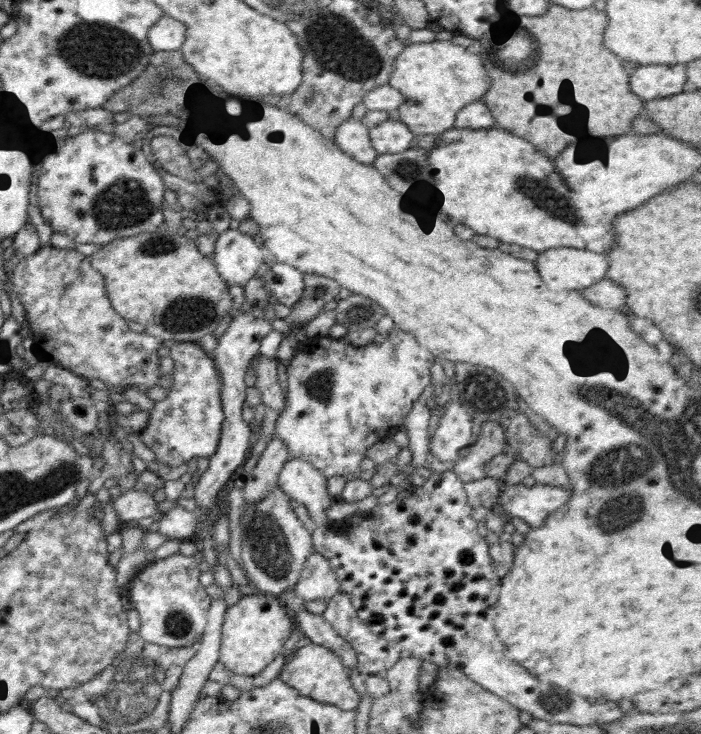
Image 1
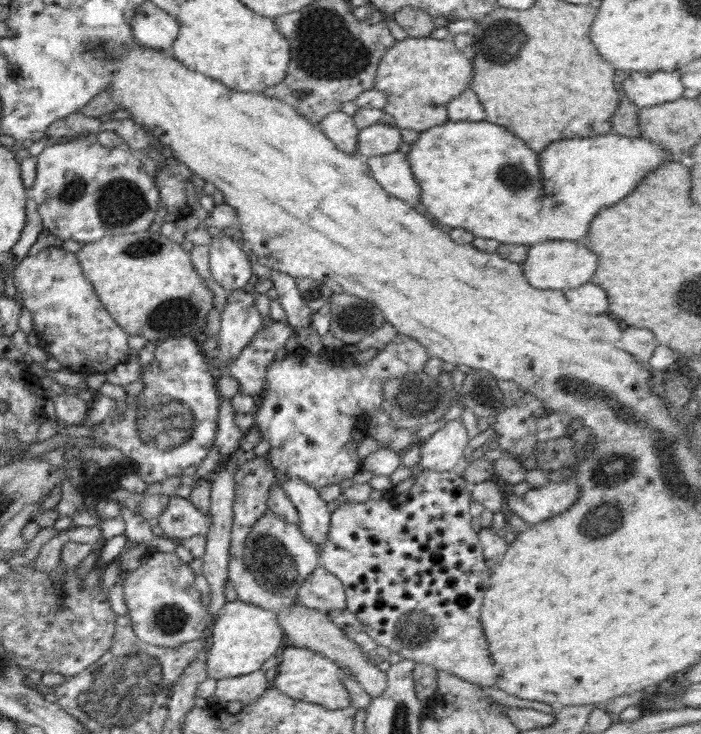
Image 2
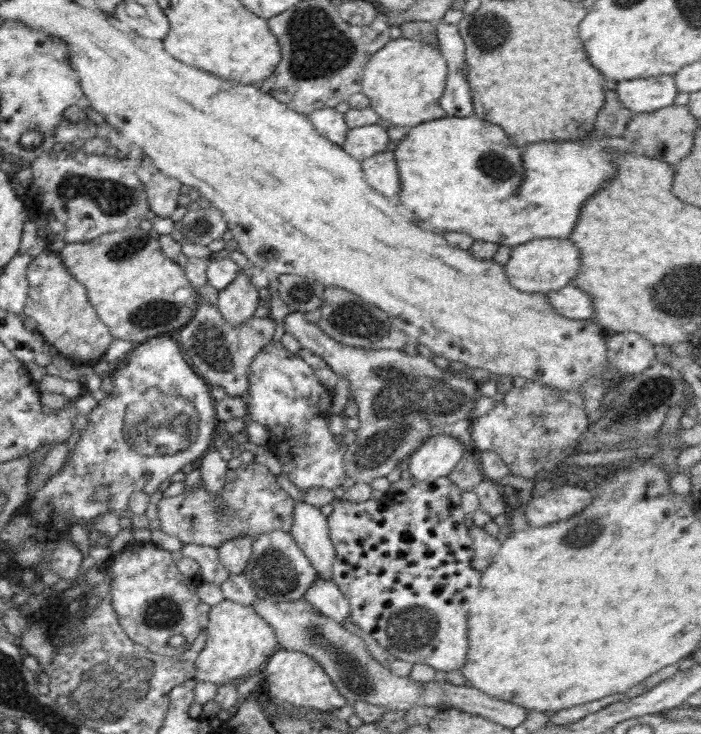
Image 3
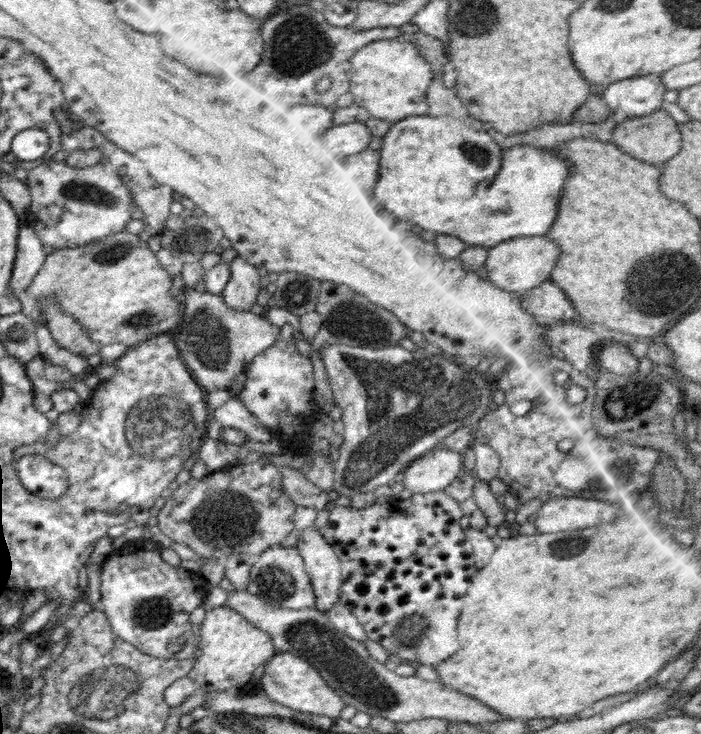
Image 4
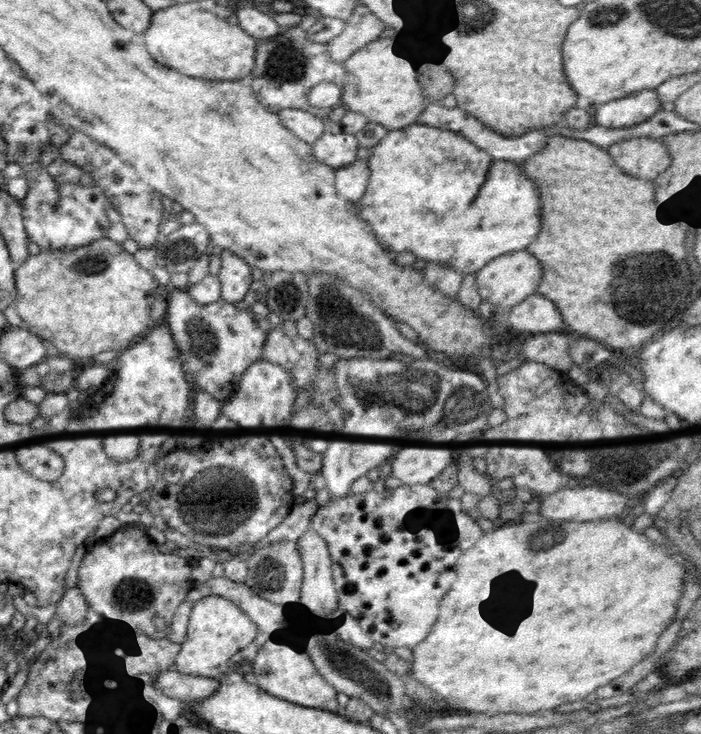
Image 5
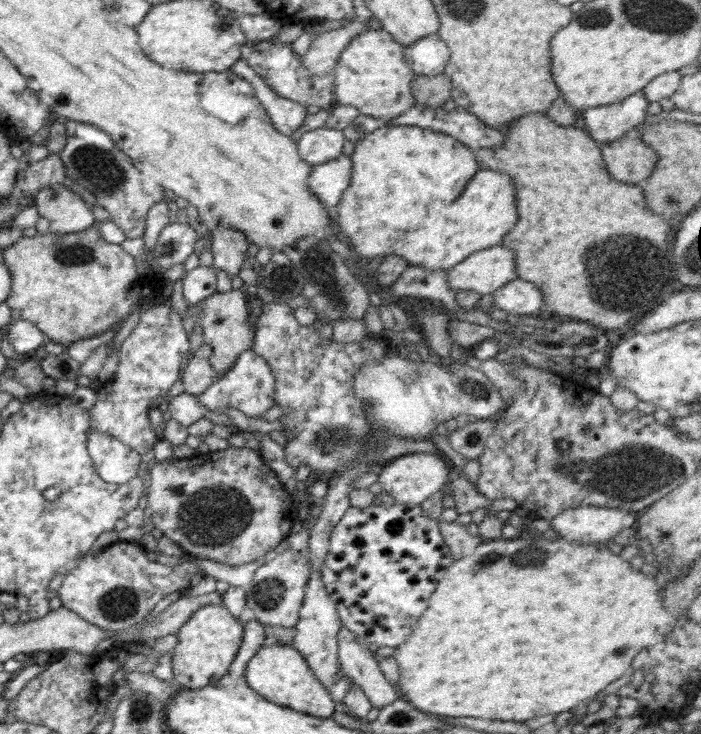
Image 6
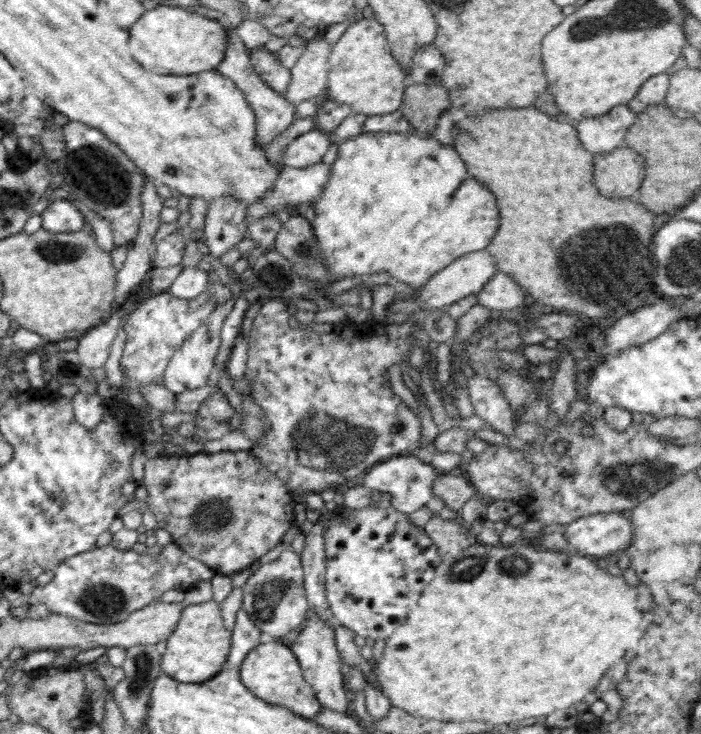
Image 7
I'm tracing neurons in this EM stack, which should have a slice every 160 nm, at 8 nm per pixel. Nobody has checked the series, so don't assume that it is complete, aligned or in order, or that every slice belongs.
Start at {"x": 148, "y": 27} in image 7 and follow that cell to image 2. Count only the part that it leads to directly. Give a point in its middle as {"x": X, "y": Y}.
{"x": 219, "y": 37}

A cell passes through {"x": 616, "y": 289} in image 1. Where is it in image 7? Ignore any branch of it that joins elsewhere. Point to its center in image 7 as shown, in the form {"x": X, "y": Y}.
{"x": 502, "y": 293}

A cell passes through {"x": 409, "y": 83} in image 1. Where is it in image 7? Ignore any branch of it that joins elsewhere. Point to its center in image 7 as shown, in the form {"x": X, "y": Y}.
{"x": 362, "y": 73}

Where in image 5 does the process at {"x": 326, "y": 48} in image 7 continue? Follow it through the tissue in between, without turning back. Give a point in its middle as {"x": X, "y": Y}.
{"x": 362, "y": 27}

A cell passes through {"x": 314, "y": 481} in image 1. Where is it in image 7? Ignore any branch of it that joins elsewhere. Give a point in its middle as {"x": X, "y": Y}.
{"x": 315, "y": 647}

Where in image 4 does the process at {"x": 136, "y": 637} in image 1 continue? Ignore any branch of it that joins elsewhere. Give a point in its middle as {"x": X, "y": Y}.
{"x": 100, "y": 683}

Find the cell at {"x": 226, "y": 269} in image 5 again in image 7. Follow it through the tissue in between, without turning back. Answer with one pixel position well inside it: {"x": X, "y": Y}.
{"x": 226, "y": 225}

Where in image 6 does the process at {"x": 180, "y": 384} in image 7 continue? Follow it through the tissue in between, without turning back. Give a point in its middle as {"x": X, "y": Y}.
{"x": 199, "y": 375}

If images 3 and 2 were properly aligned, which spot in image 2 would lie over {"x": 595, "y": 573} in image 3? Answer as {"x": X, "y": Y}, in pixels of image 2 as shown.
{"x": 595, "y": 573}

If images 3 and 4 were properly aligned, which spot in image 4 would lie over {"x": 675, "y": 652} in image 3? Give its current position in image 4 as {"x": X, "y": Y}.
{"x": 679, "y": 656}

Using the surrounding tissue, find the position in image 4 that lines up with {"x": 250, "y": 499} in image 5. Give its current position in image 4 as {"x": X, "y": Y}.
{"x": 255, "y": 518}

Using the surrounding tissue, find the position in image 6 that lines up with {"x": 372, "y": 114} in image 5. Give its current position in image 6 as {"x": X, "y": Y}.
{"x": 372, "y": 109}

